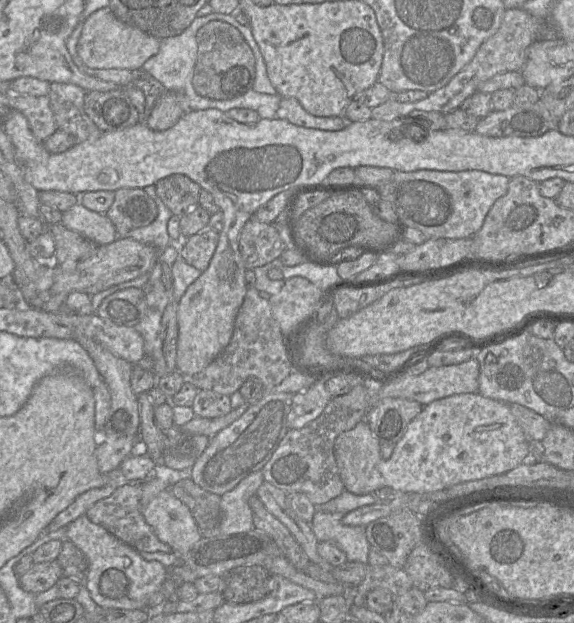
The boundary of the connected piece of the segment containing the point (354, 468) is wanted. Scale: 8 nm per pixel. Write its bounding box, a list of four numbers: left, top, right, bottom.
[334,392,535,495]

